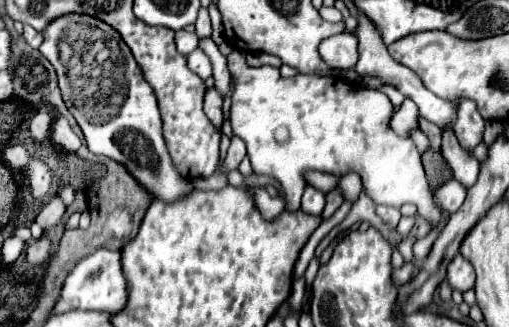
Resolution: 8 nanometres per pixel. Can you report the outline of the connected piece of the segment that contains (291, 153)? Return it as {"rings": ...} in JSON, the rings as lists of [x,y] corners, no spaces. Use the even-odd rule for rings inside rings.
{"rings":[[[233,49],[231,54],[227,56],[229,60],[229,70],[231,70],[231,78],[235,80],[235,92],[233,92],[233,102],[231,102],[231,126],[233,126],[233,132],[247,144],[247,156],[251,160],[251,166],[253,166],[253,172],[255,174],[263,174],[263,176],[273,176],[275,180],[279,180],[285,188],[285,210],[287,212],[297,212],[299,210],[299,200],[303,196],[303,190],[307,186],[307,180],[305,180],[305,174],[311,172],[311,170],[319,170],[319,172],[331,172],[331,174],[347,174],[347,172],[357,172],[361,178],[363,178],[363,186],[367,190],[367,194],[371,196],[371,200],[375,204],[385,204],[385,206],[395,206],[395,208],[401,208],[403,204],[413,204],[417,206],[419,214],[429,218],[429,222],[432,224],[432,228],[436,228],[442,219],[441,211],[433,204],[433,192],[429,190],[429,184],[425,180],[425,172],[423,172],[423,166],[421,166],[421,156],[415,148],[415,144],[409,140],[409,138],[401,138],[397,136],[389,126],[387,126],[387,120],[391,116],[391,102],[389,98],[379,92],[379,90],[371,90],[371,88],[363,88],[363,86],[357,86],[355,82],[345,82],[343,78],[333,78],[333,76],[305,76],[305,74],[299,74],[295,78],[283,78],[279,74],[279,68],[273,68],[273,66],[259,66],[259,68],[251,68],[247,66],[246,52],[242,50]]]}

